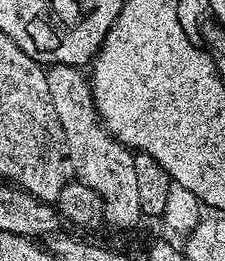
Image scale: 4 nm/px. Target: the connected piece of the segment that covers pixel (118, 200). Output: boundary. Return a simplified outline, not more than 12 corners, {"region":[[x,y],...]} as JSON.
{"region":[[46,70],[76,182],[105,223],[143,219],[134,152],[105,128],[84,70]]}

